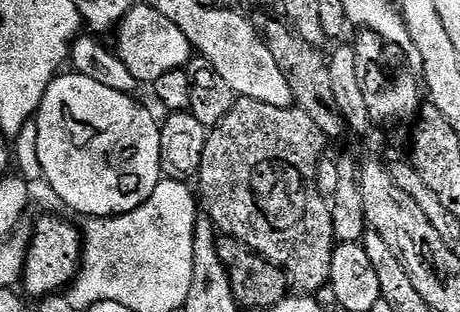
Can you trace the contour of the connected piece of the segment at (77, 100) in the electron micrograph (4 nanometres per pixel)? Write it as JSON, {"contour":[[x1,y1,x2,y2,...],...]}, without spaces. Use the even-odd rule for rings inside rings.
{"contour":[[64,71,51,78,42,95,40,107,34,114,34,126,36,125,36,161,40,164,40,169,44,172,44,177,48,180,49,187,56,192,57,199,62,204,69,205,74,212,81,213,84,219,118,217,122,213,134,211,150,197,162,180,162,174,160,174,160,156,162,156,160,147,161,126,158,124,158,121,155,121,135,101,136,99,135,96,123,93,122,91,113,91,111,87,102,87,102,83,97,83,94,79,86,79,86,75,75,71]]}

